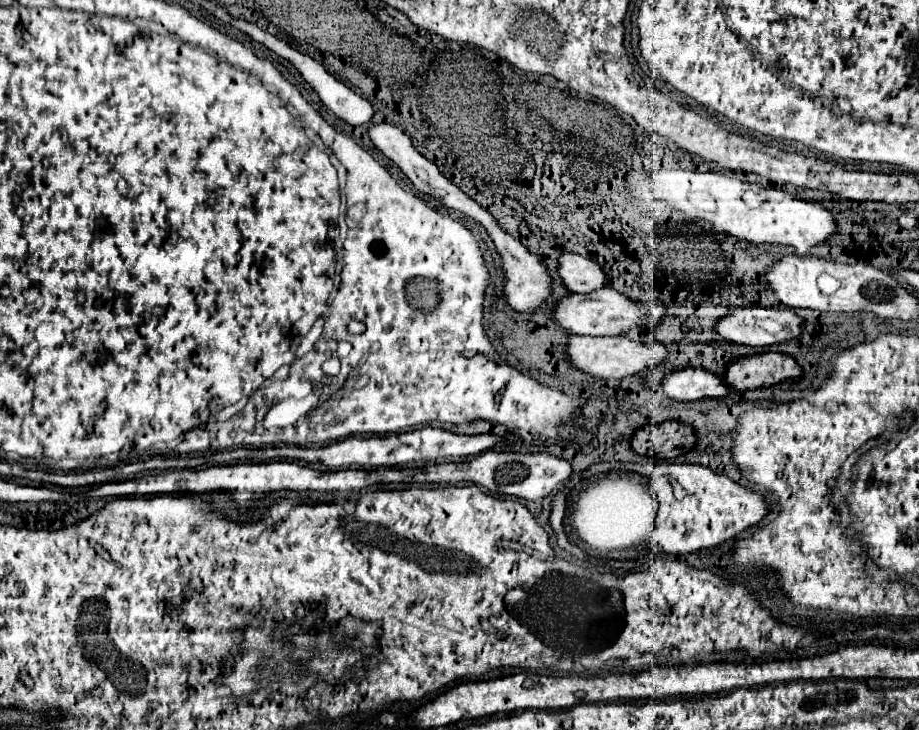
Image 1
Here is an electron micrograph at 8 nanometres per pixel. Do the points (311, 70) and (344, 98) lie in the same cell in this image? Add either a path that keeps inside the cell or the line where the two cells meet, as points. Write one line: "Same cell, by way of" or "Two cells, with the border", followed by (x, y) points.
Same cell, by way of (328, 88)

